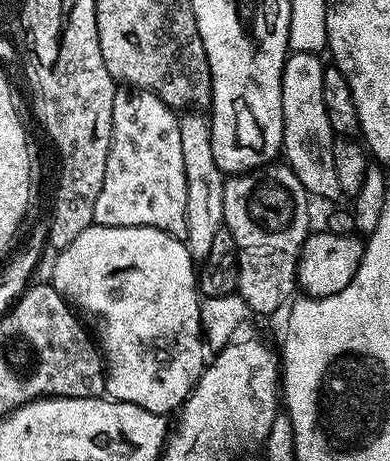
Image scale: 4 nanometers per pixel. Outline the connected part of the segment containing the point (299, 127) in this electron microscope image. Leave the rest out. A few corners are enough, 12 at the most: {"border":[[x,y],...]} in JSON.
{"border":[[291,53],[285,163],[312,198],[340,196],[318,53]]}

